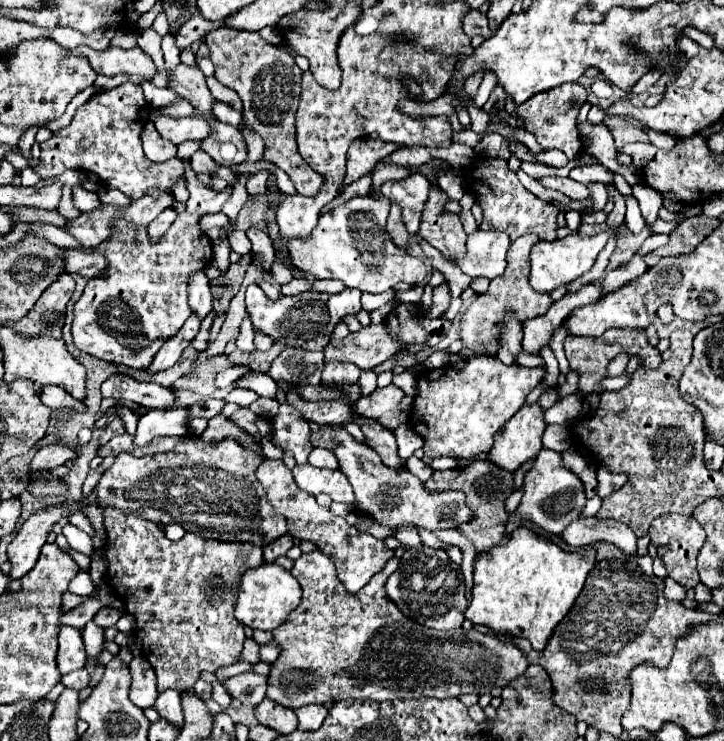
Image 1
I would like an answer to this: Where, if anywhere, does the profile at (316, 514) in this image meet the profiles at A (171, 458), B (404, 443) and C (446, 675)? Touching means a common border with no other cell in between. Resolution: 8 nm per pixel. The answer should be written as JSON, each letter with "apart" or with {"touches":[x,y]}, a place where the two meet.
{"A":{"touches":[258,480]},"B":"apart","C":{"touches":[341,580]}}

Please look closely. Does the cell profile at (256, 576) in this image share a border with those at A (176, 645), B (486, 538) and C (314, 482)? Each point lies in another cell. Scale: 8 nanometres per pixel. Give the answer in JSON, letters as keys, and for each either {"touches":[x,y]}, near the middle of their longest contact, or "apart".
{"A":{"touches":[236,593]},"B":"apart","C":"apart"}

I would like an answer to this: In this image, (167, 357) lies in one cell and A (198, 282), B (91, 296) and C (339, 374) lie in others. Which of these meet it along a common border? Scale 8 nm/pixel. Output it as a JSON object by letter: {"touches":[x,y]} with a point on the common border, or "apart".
{"A":{"touches":[197,314]},"B":{"touches":[165,339]},"C":"apart"}

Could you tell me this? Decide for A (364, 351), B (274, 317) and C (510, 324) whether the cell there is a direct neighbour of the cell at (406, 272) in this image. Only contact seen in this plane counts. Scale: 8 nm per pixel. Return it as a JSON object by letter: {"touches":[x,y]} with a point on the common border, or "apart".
{"A":"apart","B":{"touches":[355,288]},"C":"apart"}

